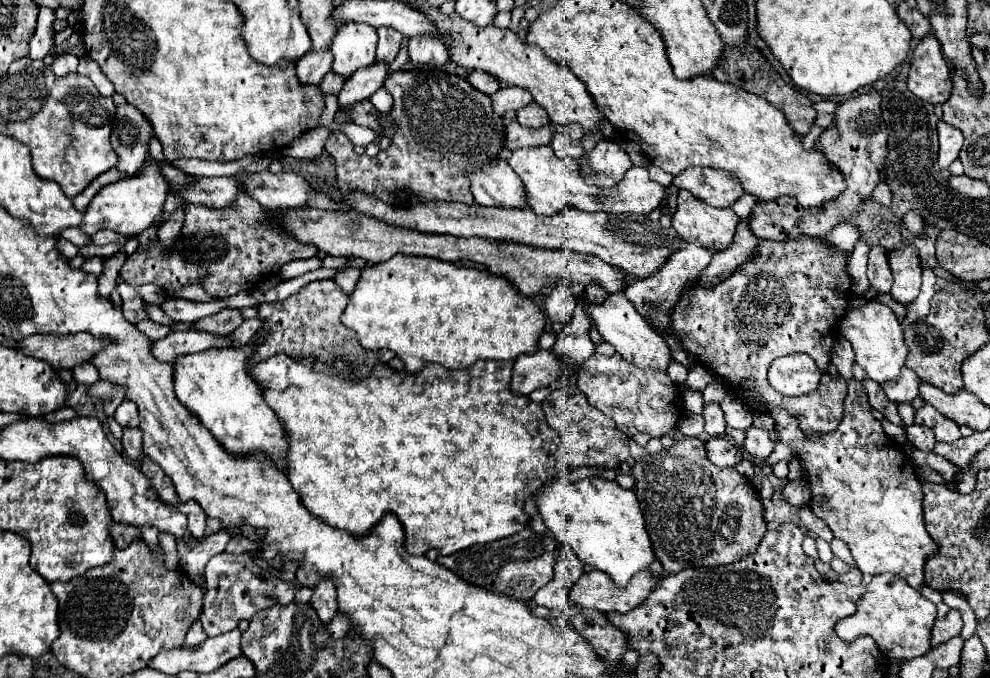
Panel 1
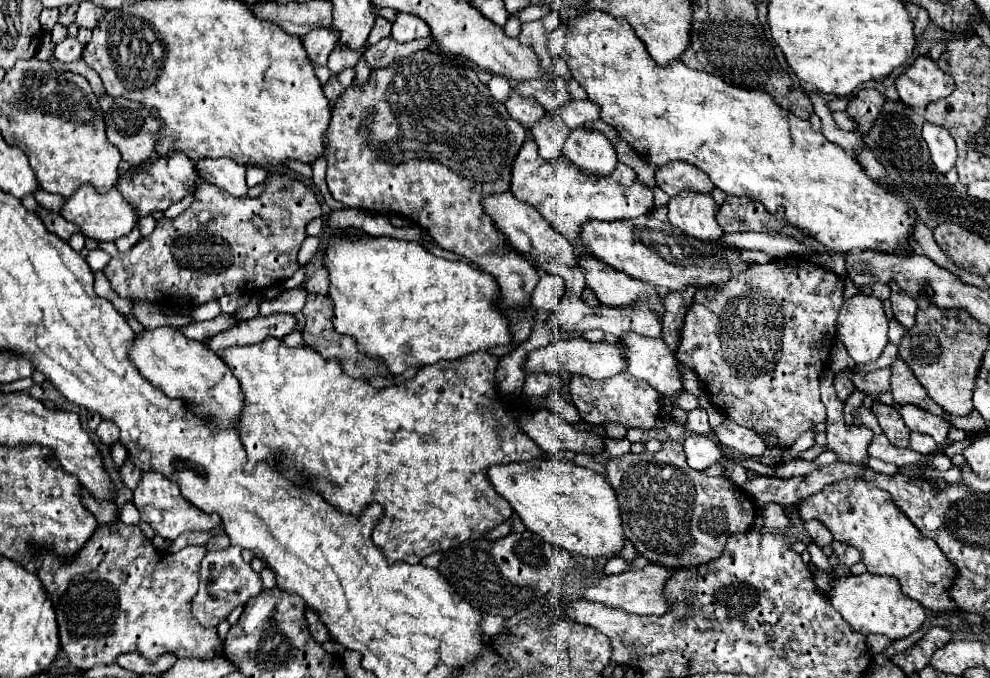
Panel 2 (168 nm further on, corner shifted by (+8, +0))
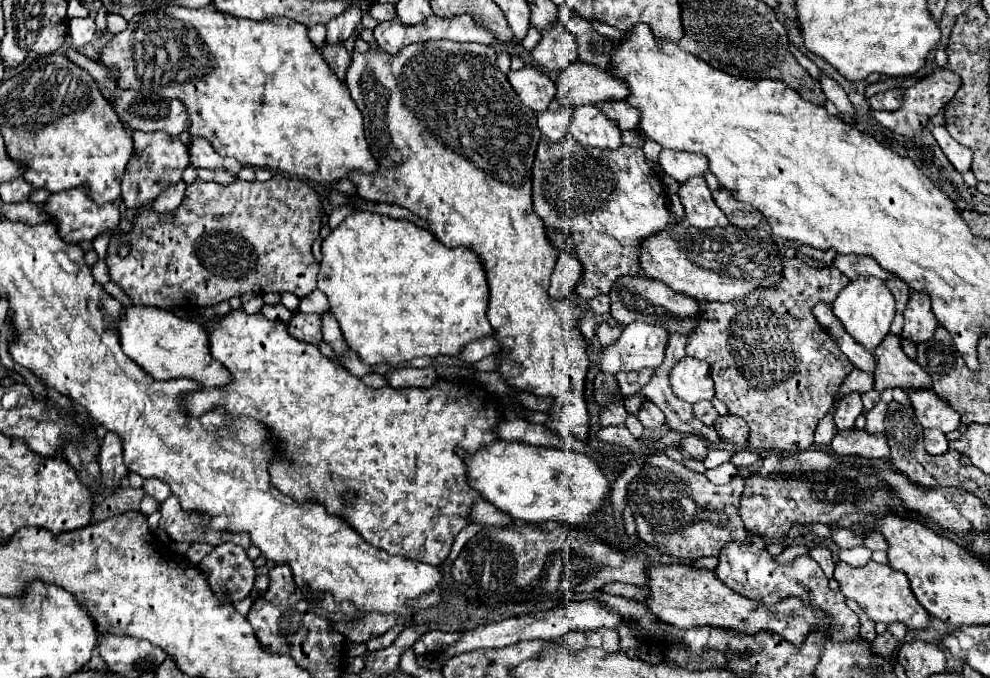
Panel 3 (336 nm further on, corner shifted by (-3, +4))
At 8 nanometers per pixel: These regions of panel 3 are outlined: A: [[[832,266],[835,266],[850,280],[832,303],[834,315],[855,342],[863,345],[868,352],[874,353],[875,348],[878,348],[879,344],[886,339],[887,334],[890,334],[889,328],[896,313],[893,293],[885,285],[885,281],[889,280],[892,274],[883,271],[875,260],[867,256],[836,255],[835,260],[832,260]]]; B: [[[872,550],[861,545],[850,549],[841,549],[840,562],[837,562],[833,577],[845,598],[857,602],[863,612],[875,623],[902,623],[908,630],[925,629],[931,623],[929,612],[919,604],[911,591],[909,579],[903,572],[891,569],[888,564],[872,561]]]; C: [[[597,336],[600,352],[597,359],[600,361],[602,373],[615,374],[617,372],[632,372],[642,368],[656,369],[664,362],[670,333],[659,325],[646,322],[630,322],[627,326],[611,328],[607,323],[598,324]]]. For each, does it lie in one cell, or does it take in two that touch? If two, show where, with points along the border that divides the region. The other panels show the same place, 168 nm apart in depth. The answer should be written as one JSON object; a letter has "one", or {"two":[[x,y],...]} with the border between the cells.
{"A":{"two":[[850,281],[859,276],[874,276],[884,281]]},"B":{"two":[[841,561],[846,561],[855,566],[871,561]]},"C":{"two":[[623,326],[620,336],[613,343],[600,349]]}}

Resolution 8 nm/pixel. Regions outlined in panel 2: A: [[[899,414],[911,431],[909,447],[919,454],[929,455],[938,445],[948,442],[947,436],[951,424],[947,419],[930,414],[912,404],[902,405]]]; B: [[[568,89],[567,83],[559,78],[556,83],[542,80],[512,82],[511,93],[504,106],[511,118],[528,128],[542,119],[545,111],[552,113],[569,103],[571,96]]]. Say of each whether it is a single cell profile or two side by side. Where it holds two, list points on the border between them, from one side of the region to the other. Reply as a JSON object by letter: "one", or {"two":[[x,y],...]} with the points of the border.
{"A":{"two":[[911,431],[927,433],[938,444]]},"B":{"two":[[511,93],[514,92],[524,97],[531,96],[545,110]]}}

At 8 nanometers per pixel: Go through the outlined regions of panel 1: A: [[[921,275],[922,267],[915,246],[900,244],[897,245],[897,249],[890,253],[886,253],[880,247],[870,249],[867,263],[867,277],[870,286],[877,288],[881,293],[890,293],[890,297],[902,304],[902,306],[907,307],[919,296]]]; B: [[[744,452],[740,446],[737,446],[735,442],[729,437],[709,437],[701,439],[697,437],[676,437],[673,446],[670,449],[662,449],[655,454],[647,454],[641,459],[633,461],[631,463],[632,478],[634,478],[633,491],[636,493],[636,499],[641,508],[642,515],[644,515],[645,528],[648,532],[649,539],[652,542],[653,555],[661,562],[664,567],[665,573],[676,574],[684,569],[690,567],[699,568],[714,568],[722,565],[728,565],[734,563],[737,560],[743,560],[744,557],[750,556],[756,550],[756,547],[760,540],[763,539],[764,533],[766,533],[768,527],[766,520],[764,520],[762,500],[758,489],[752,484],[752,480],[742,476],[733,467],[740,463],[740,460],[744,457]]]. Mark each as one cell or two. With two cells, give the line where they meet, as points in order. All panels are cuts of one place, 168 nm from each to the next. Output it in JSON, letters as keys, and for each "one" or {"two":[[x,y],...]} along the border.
{"A":{"two":[[887,253],[887,261],[892,276],[889,292]]},"B":{"two":[[704,439],[704,454],[707,459],[717,467],[732,468]]}}

